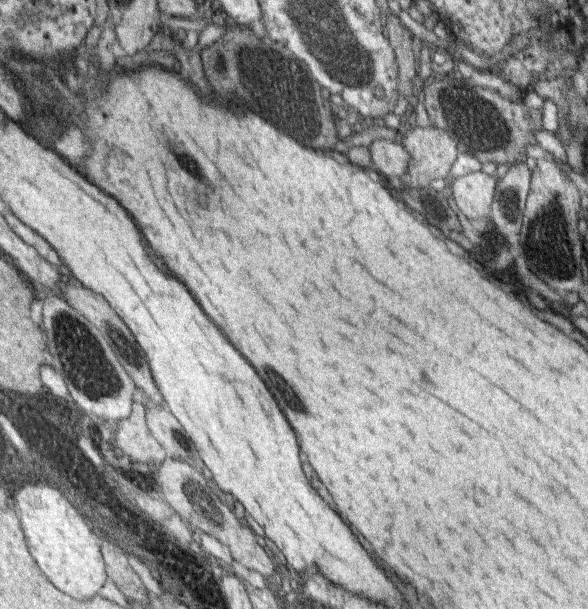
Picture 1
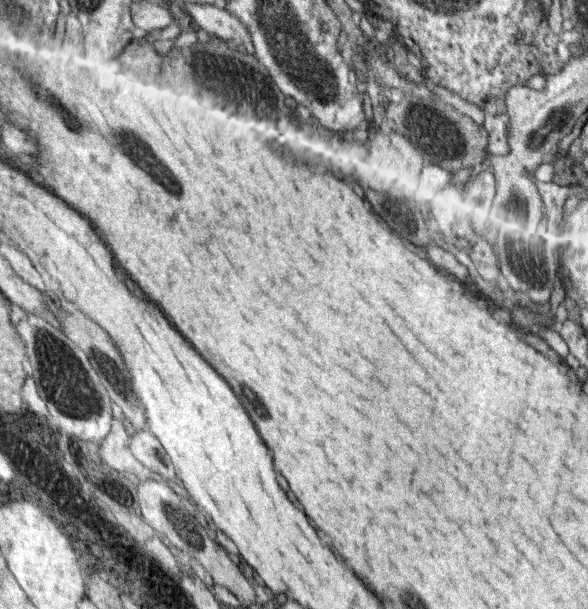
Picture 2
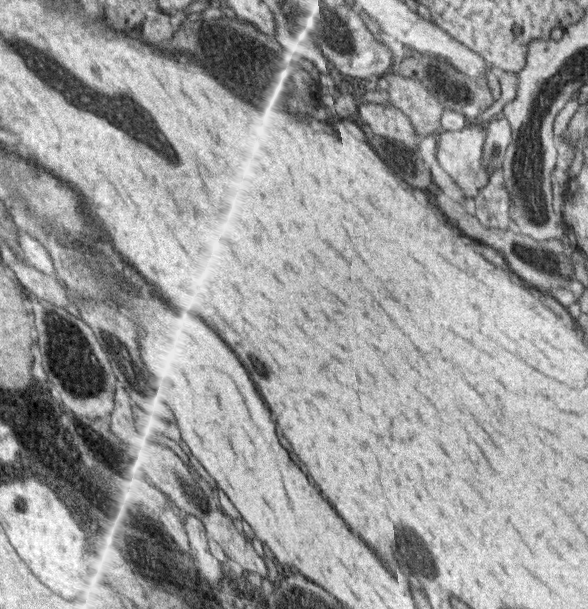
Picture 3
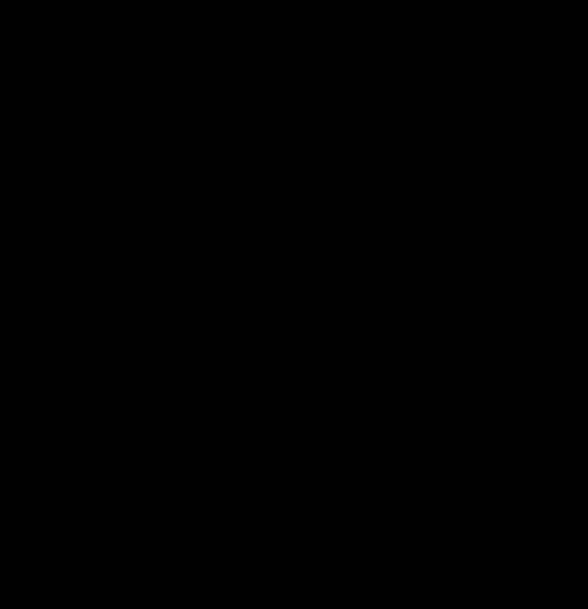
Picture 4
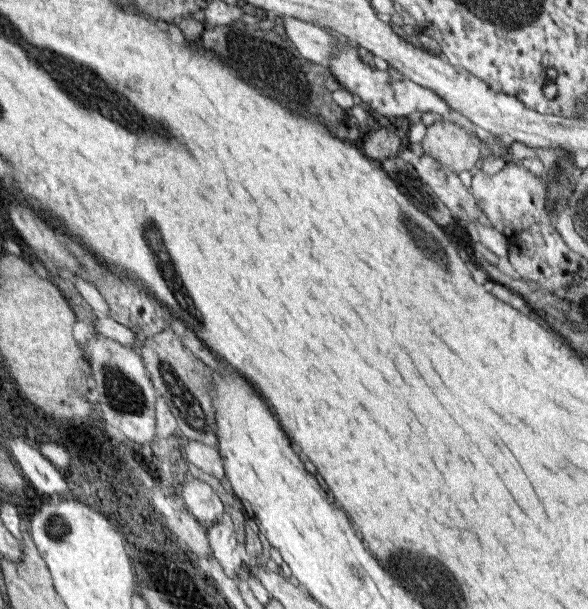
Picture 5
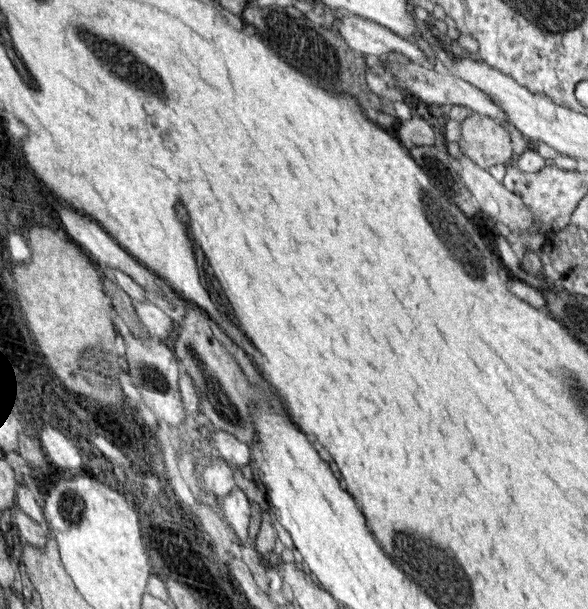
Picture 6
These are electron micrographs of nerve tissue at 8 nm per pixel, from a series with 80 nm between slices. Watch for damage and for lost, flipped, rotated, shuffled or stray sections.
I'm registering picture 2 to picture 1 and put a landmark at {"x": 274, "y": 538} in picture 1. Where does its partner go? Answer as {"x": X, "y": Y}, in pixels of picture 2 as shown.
{"x": 246, "y": 551}

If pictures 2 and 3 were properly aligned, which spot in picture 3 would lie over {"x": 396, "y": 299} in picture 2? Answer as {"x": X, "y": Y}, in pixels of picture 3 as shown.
{"x": 397, "y": 242}

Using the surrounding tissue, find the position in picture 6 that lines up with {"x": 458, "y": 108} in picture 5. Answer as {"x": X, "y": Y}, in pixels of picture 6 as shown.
{"x": 492, "y": 103}

